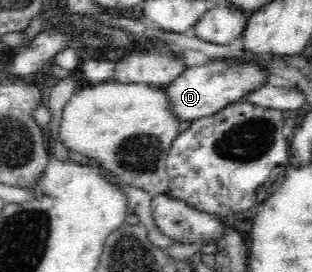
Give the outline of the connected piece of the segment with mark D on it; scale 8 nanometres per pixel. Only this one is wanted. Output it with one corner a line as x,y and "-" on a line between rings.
211,59
204,64
187,67
176,80
166,88
168,107
172,115
180,120
196,120
205,116
212,116
219,110
244,99
248,92
264,86
268,80
266,67
258,63
242,63
238,59

